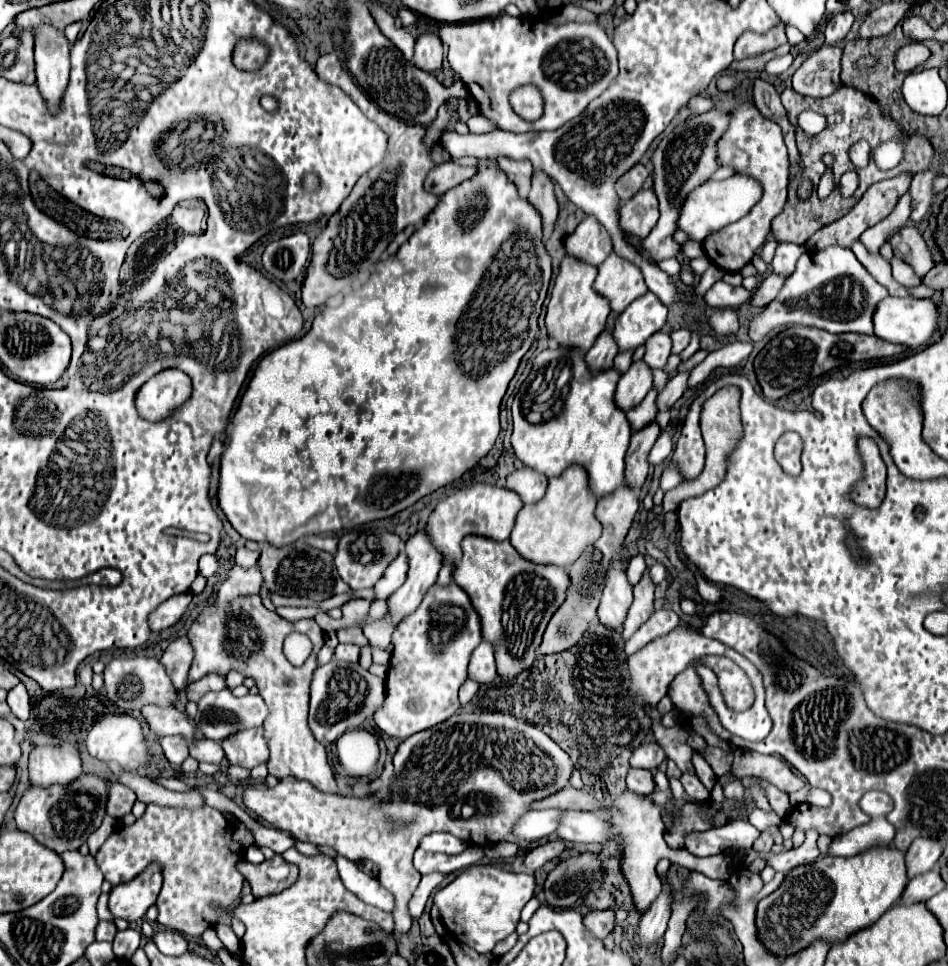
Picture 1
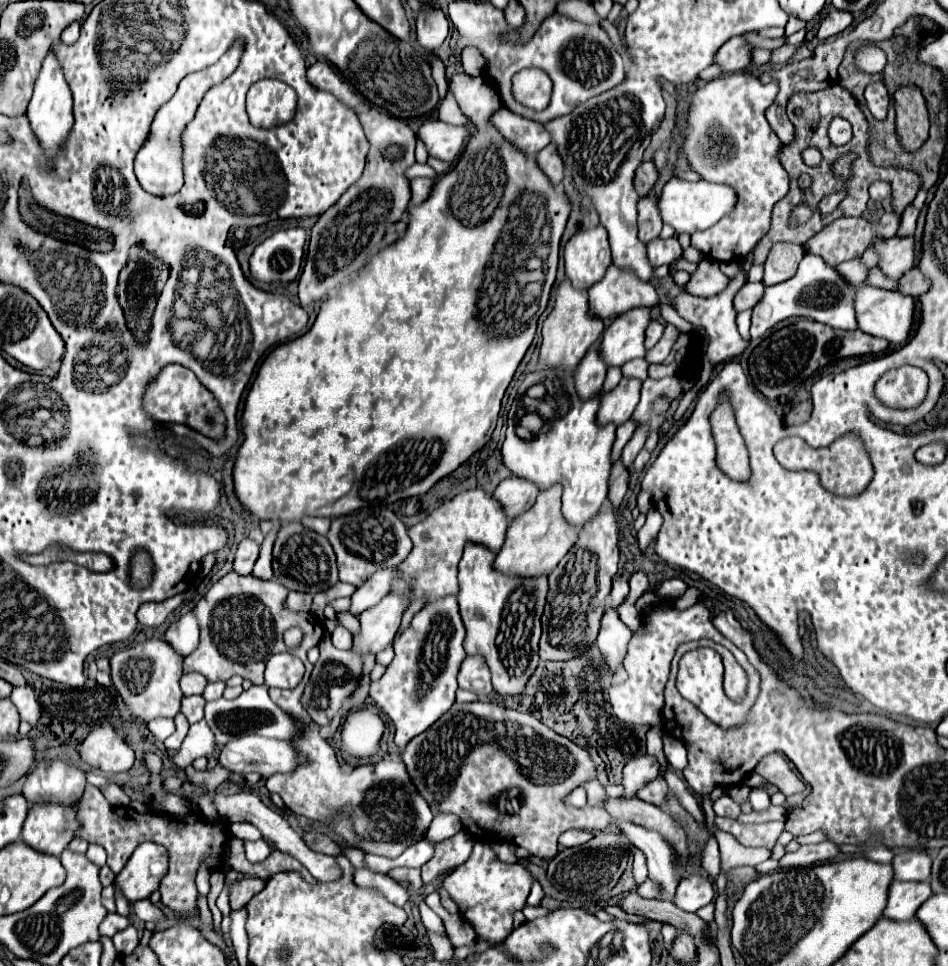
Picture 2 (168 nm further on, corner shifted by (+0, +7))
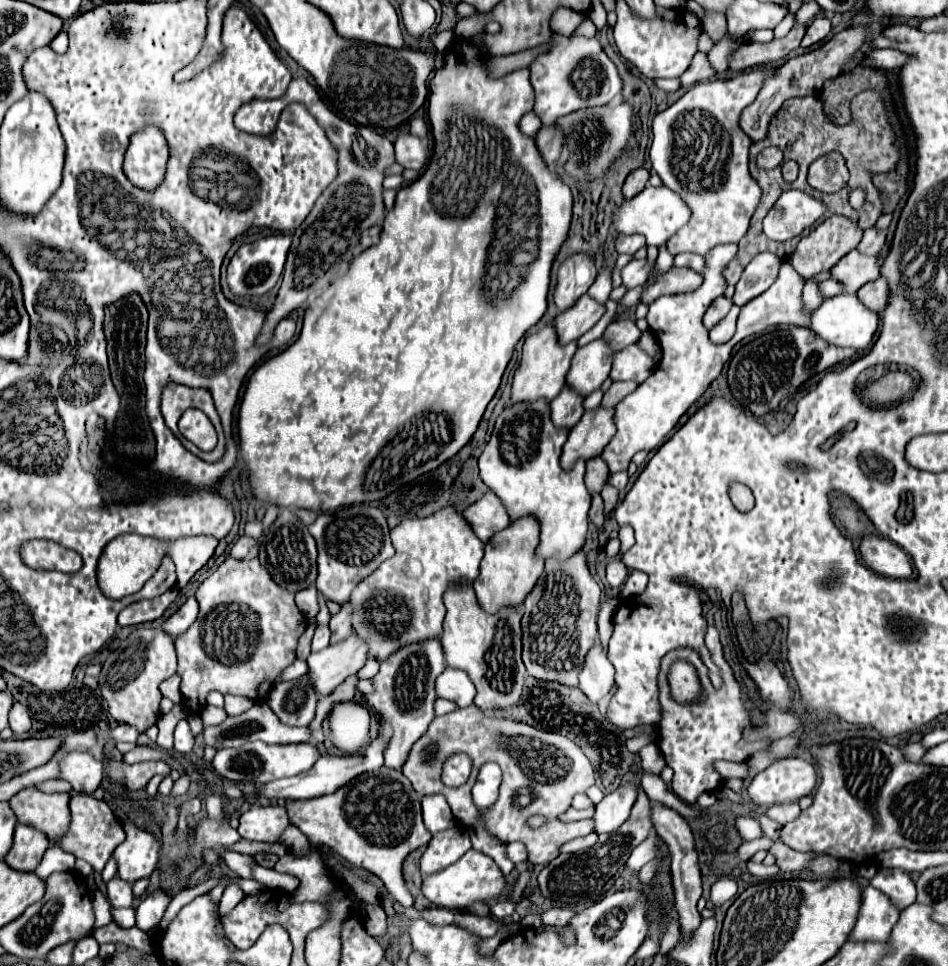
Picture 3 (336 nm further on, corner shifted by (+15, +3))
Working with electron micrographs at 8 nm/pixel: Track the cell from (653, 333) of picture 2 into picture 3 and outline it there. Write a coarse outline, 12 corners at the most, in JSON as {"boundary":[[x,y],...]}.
{"boundary":[[615,320],[607,326],[613,350],[623,350],[641,338],[633,320]]}

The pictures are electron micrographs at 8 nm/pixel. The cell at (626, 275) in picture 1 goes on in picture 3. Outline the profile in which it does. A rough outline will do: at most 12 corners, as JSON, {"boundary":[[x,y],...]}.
{"boundary":[[589,294],[559,312],[559,342],[579,340],[605,314]]}

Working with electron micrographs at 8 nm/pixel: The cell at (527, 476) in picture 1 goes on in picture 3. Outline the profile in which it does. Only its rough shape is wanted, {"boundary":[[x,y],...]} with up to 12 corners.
{"boundary":[[487,492],[463,516],[487,542],[509,526],[507,508]]}

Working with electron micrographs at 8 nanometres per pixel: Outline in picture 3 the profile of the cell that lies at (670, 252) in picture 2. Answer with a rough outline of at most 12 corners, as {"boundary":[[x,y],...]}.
{"boundary":[[631,260],[621,270],[623,284],[635,288],[647,282],[653,262]]}

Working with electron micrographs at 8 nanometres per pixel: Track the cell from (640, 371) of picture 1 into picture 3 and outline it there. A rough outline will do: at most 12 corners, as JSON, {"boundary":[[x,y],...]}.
{"boundary":[[615,408],[587,410],[569,432],[561,466],[601,454]]}

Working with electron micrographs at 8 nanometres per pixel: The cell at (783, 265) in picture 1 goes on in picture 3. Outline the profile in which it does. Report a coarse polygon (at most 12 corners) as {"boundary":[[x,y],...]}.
{"boundary":[[757,254],[737,282],[733,302],[743,306],[777,280],[783,260]]}

